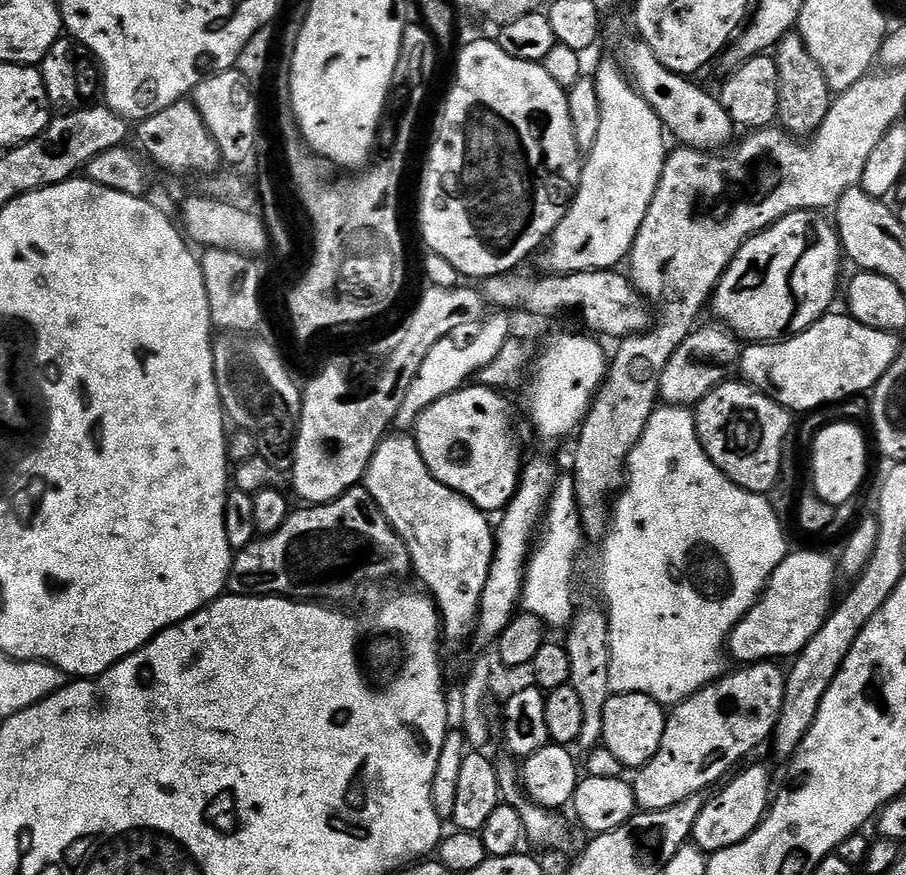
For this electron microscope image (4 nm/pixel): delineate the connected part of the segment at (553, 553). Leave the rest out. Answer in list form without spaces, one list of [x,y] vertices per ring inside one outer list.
[[[564,474],[557,479],[556,488],[546,505],[546,515],[542,520],[542,536],[544,541],[537,543],[531,549],[528,557],[528,567],[524,569],[524,595],[522,597],[523,611],[534,614],[545,625],[563,629],[574,615],[572,604],[572,528],[574,532],[574,481],[571,475]]]

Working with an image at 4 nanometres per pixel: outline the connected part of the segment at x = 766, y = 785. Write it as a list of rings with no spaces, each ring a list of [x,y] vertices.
[[[752,764],[745,772],[738,772],[723,785],[725,788],[717,796],[709,795],[706,806],[702,806],[694,822],[691,843],[705,854],[726,850],[754,834],[754,830],[764,821],[770,807],[774,787],[772,788],[772,780],[768,777],[767,770],[760,764]]]

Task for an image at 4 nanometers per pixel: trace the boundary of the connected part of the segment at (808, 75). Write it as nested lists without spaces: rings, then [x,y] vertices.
[[[799,31],[788,32],[779,40],[774,49],[774,59],[778,66],[778,114],[779,127],[789,136],[807,138],[815,132],[826,118],[834,99],[832,87],[826,82],[826,74],[818,62],[814,62]]]

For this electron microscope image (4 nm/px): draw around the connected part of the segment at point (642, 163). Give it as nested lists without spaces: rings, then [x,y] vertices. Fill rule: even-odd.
[[[615,59],[604,60],[594,73],[598,90],[598,110],[602,110],[602,126],[594,146],[586,154],[580,169],[580,185],[568,213],[552,231],[548,248],[548,268],[552,274],[565,276],[571,272],[607,272],[616,270],[627,261],[632,252],[634,238],[642,230],[642,218],[650,210],[654,190],[662,178],[664,161],[668,159],[669,145],[664,145],[666,131],[658,114],[651,109],[633,87],[633,82]]]

